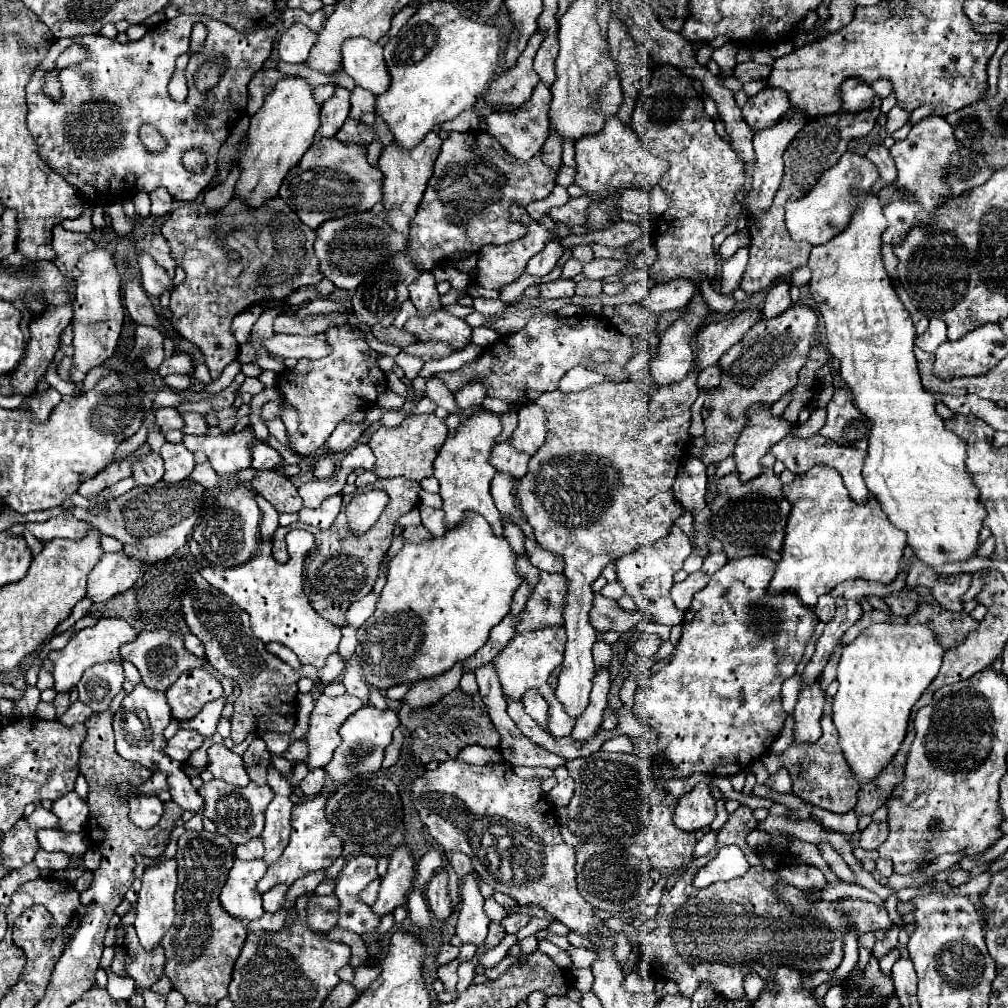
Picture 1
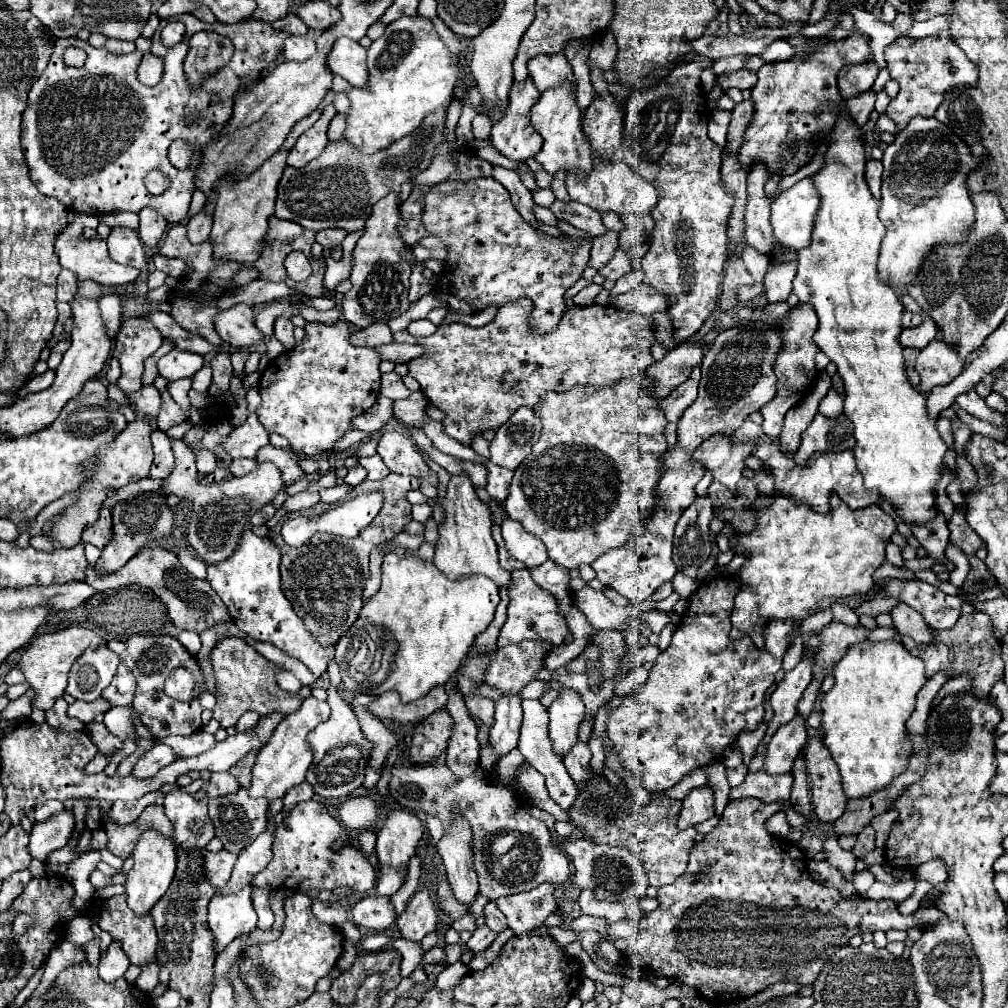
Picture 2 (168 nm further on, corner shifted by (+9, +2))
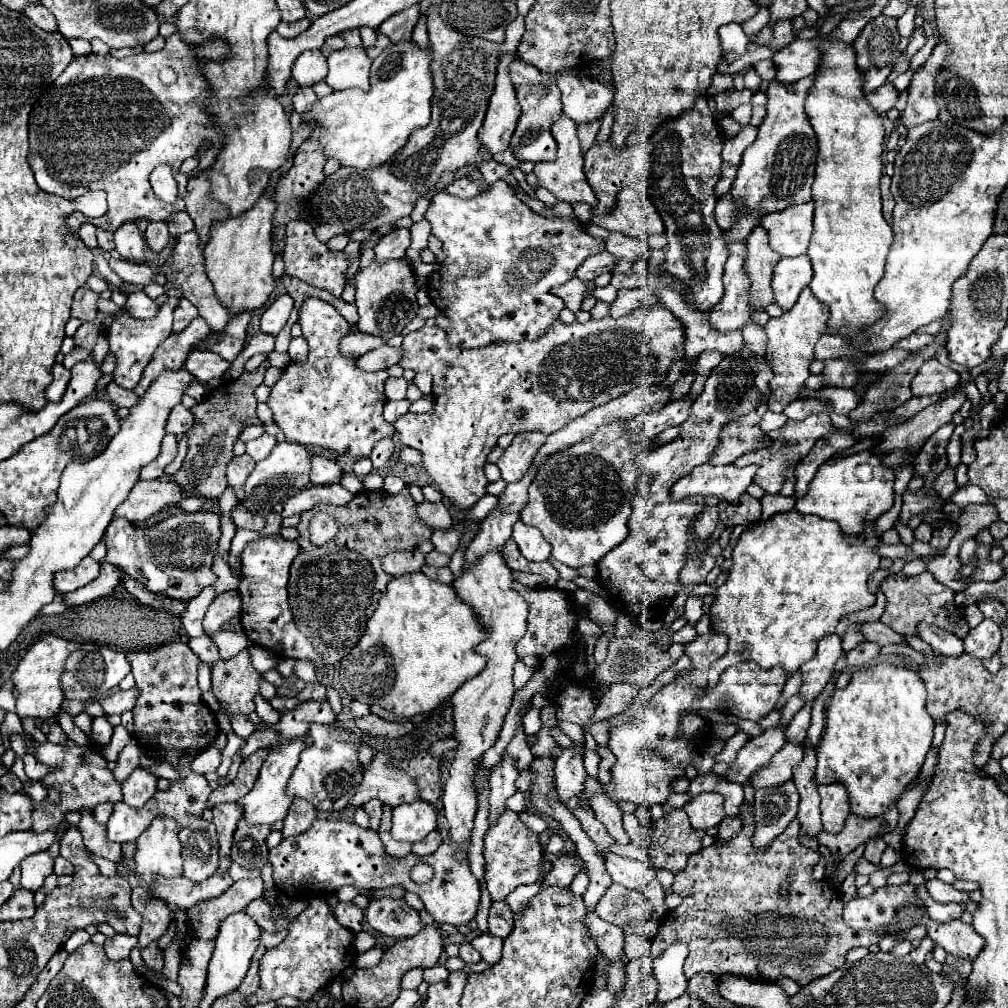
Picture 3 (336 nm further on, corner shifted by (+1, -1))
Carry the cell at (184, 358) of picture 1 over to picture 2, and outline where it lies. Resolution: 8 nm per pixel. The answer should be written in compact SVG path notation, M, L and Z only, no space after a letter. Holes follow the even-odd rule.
M172 349L158 361L158 373L166 377L168 381L174 381L174 379L184 379L184 377L194 377L194 373L202 369L202 365L204 365L202 355Z

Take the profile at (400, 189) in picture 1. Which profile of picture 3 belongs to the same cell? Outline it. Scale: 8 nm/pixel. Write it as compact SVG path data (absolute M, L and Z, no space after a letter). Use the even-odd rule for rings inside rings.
M376 260L358 272L356 276L356 306L360 314L358 328L366 334L380 336L384 340L400 334L404 326L416 316L418 302L416 302L416 286L414 286L414 272L408 260L390 260L382 266Z

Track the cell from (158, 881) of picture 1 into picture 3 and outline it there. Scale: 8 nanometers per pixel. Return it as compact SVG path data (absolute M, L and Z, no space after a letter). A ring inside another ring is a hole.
M156 816L152 824L136 840L136 872L144 882L152 882L156 874L174 878L182 874L182 856L178 842L180 824L168 816Z

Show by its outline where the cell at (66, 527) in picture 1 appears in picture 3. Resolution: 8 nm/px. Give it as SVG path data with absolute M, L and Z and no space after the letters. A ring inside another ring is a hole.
M208 510L176 514L150 528L136 528L126 518L116 518L106 528L106 562L120 566L154 594L190 602L218 578L212 566L220 534L220 514Z

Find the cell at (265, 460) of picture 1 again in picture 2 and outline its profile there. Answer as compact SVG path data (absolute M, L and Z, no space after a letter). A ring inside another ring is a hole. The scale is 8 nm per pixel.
M266 445L258 451L258 457L256 457L258 463L264 463L264 461L272 461L274 465L278 465L280 473L282 473L282 479L286 485L294 483L298 477L304 475L304 471L298 467L298 455L294 451L284 451L284 449L278 449L278 447L272 447L272 445Z

